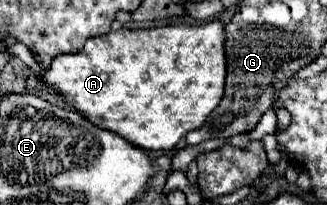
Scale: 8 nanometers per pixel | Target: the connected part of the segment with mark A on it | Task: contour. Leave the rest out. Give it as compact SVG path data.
M221 21L201 25L167 25L157 29L119 29L91 37L79 53L57 55L45 73L27 77L27 89L55 91L65 105L73 107L99 129L117 133L135 147L149 151L171 151L191 129L199 129L219 105L225 87L225 53Z

